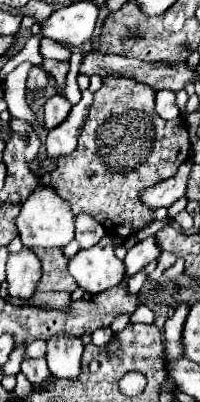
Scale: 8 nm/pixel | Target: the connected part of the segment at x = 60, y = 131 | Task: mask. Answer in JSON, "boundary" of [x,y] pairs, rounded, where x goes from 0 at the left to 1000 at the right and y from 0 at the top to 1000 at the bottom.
{"boundary":[[[415,226],[415,241],[385,261],[365,261],[355,281],[335,286],[335,296],[265,316],[235,336],[235,386],[245,391],[305,391],[305,386],[335,386],[355,381],[375,366],[385,366],[385,341],[405,331],[405,316],[435,296],[435,276],[445,276],[445,261],[455,261],[455,246],[465,246],[465,231],[455,226]]]}

